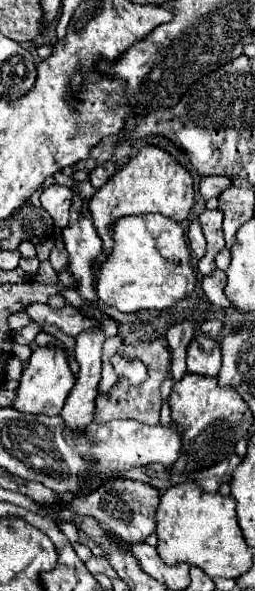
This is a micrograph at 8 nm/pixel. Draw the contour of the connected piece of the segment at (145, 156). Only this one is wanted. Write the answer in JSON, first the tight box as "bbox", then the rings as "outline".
{"bbox":[89,145,195,263],"outline":[[[143,145],[139,147],[139,153],[121,169],[117,171],[91,199],[89,211],[93,213],[93,223],[99,231],[99,237],[103,239],[103,255],[97,259],[97,263],[105,261],[107,253],[113,247],[111,239],[111,227],[119,217],[125,215],[141,215],[141,213],[161,213],[165,217],[171,217],[173,221],[185,221],[195,197],[195,185],[191,173],[173,159],[165,149]]]}

